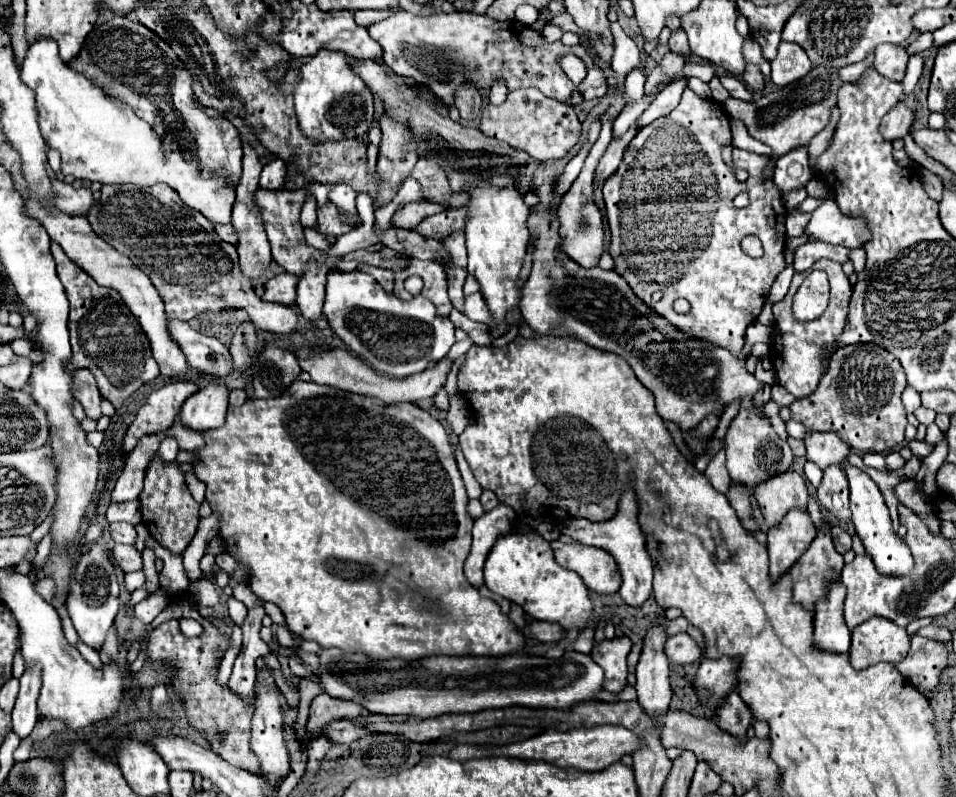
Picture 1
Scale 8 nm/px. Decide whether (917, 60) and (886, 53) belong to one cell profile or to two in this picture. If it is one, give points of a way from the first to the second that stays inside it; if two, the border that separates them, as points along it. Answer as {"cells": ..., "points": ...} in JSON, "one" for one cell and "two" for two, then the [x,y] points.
{"cells":"two","points":[[901,83],[903,81],[903,78],[905,77],[905,72],[907,69],[907,64],[910,56]]}

